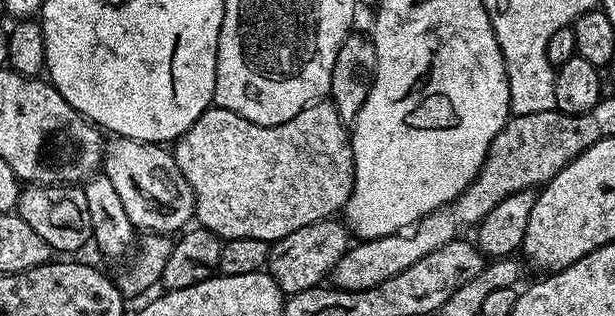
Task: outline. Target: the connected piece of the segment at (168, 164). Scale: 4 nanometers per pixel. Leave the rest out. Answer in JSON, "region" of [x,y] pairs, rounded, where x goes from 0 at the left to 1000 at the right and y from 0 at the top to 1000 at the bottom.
{"region":[[[182,430],[167,465],[164,544],[184,576],[184,595],[221,728],[239,744],[285,744],[312,709],[317,620],[301,554],[294,554],[294,528],[288,528],[276,468],[249,446]]]}

